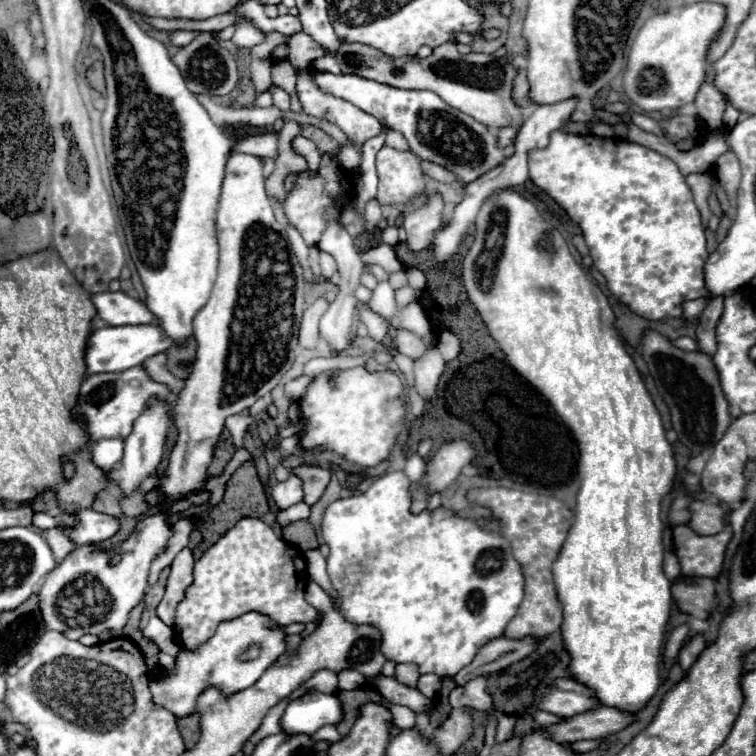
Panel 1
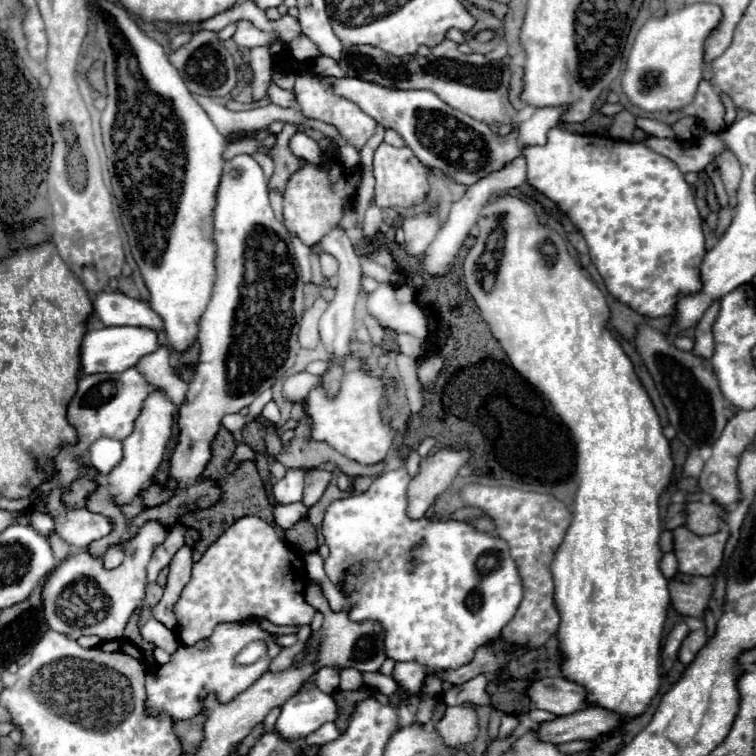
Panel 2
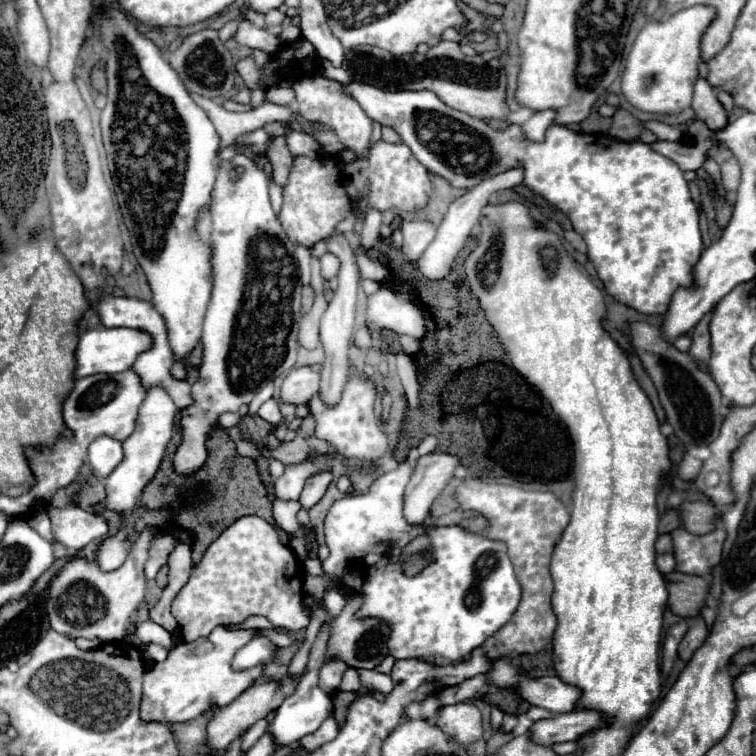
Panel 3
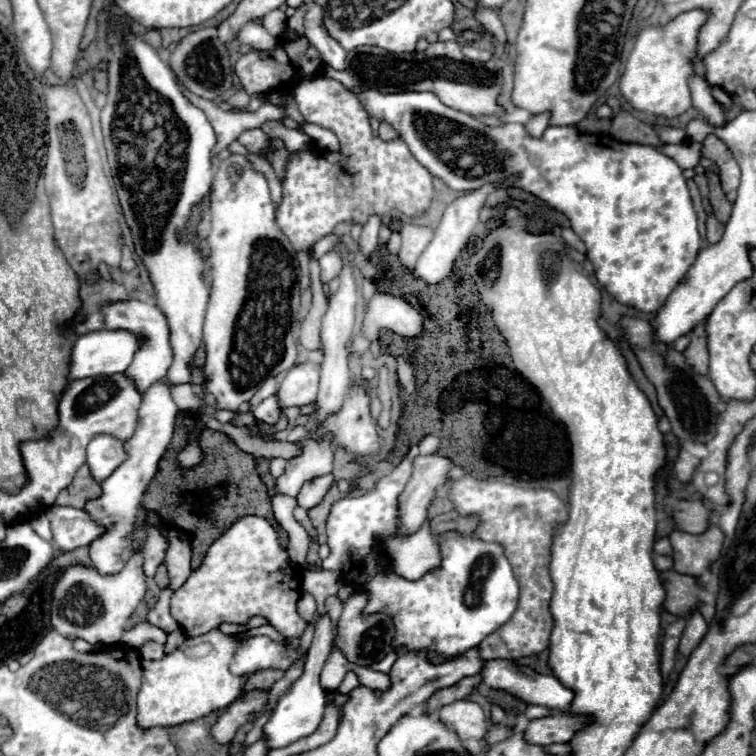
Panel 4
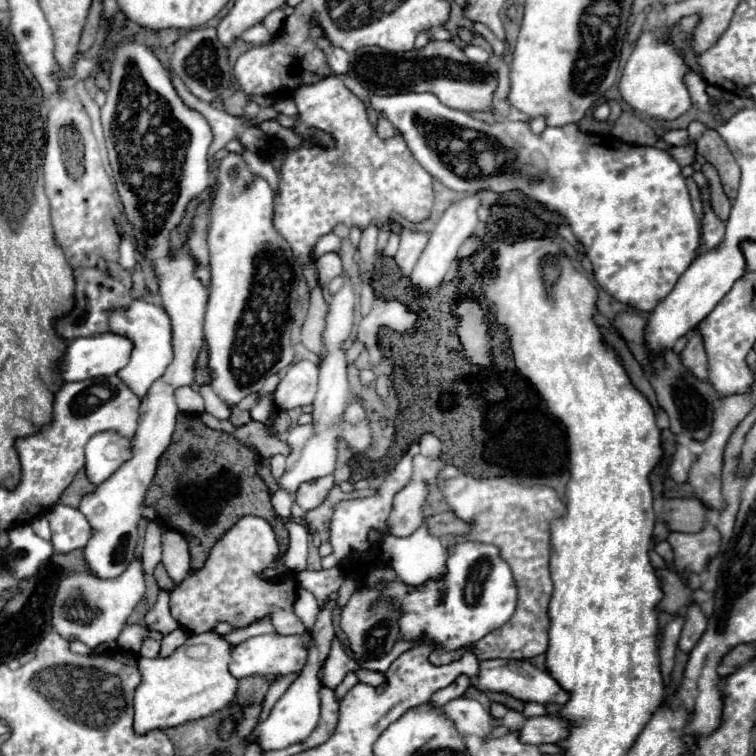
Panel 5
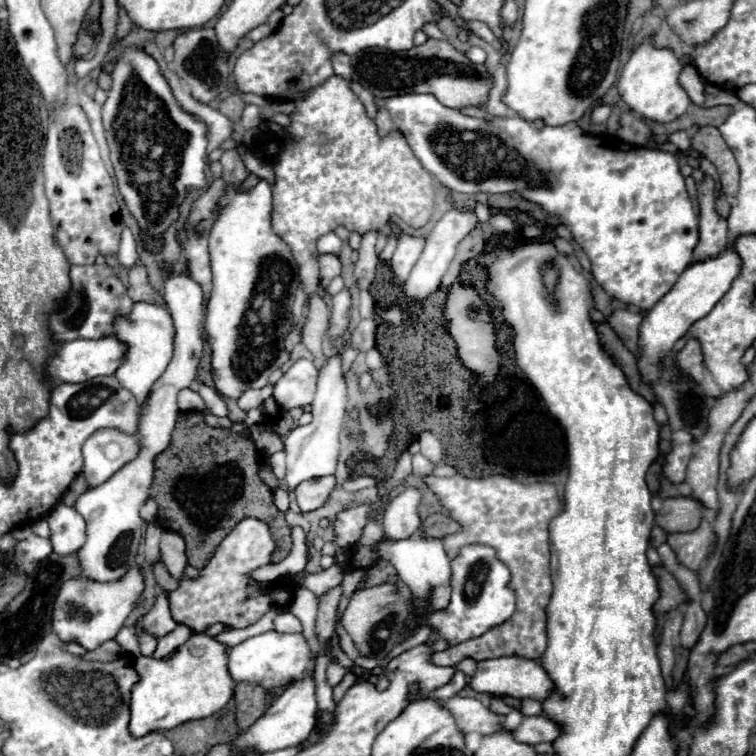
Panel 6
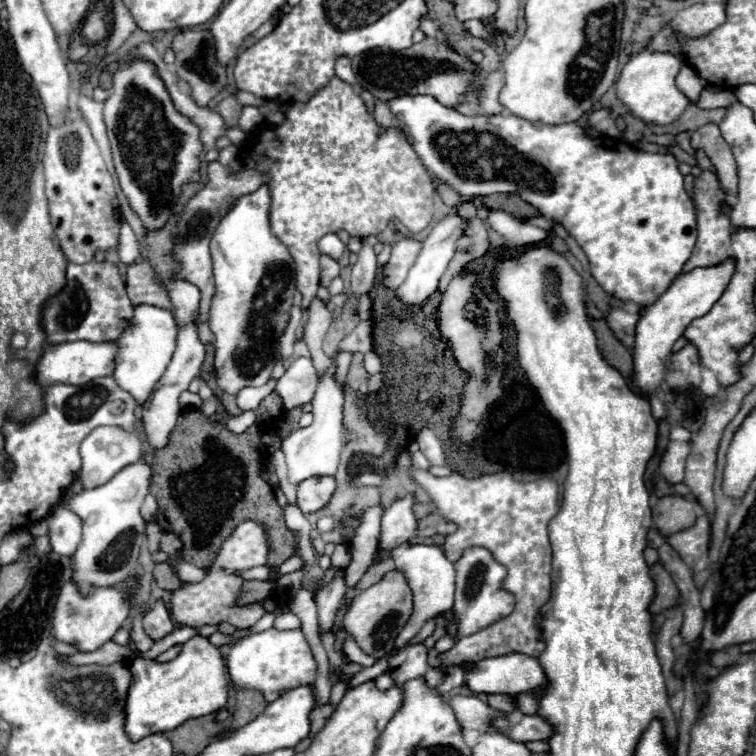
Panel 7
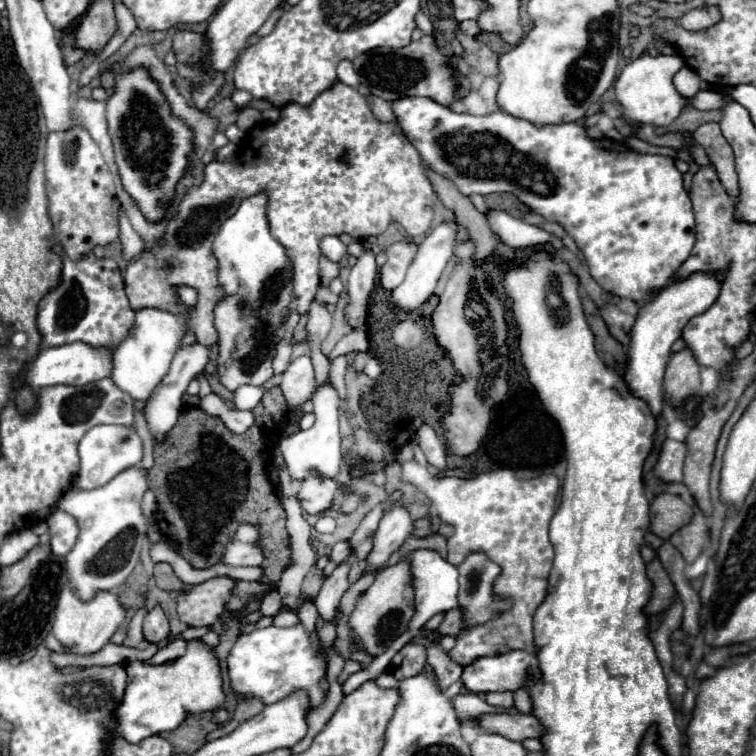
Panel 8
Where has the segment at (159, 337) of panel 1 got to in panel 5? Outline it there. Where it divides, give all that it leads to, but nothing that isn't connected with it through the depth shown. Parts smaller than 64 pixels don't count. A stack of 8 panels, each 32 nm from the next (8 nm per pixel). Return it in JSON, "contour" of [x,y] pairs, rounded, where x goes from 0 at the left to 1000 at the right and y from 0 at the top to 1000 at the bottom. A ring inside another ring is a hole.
{"contour":[[[135,439],[130,444],[114,444],[114,447],[101,447],[90,455],[90,463],[79,479],[79,492],[87,505],[103,505],[103,503],[116,503],[127,497],[148,497],[156,495],[175,471],[175,450],[153,442],[153,439]]]}

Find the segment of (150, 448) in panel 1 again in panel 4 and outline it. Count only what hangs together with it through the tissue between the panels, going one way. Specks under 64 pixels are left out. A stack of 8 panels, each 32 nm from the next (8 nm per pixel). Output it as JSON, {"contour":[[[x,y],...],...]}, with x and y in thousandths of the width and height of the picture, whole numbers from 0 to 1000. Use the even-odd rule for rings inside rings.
{"contour":[[[201,508],[201,513],[190,519],[190,529],[183,542],[180,571],[164,587],[169,606],[159,614],[159,619],[153,619],[153,624],[148,624],[148,630],[143,630],[143,635],[135,638],[135,656],[114,667],[114,677],[140,698],[140,704],[119,720],[122,749],[130,751],[132,759],[156,757],[167,746],[169,735],[175,735],[177,730],[175,706],[180,701],[180,683],[185,675],[185,664],[198,635],[209,622],[209,611],[220,598],[220,590],[228,582],[233,548],[235,540],[222,519],[222,508]]]}

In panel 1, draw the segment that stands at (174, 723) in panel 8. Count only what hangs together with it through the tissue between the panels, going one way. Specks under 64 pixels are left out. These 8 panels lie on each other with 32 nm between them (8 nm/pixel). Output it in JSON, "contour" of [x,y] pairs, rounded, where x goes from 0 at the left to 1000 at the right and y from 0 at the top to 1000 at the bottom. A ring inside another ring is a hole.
{"contour":[[[325,810],[315,817],[294,823],[288,828],[286,839],[280,841],[280,847],[275,847],[275,852],[267,852],[259,862],[238,860],[233,868],[233,886],[217,889],[214,897],[204,897],[198,902],[201,926],[204,926],[204,931],[222,937],[235,950],[251,947],[251,944],[257,944],[257,937],[259,937],[259,921],[270,910],[283,907],[283,910],[294,913],[296,918],[310,918],[323,910],[331,910],[341,902],[347,889],[357,878],[362,878],[376,862],[378,862],[376,828],[370,828],[352,812]],[[331,854],[341,854],[344,868],[336,873],[317,873],[317,868]]]}

